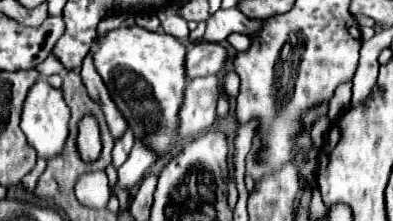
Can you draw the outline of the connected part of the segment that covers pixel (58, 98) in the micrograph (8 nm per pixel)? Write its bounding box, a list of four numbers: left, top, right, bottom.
[20,79,70,159]

